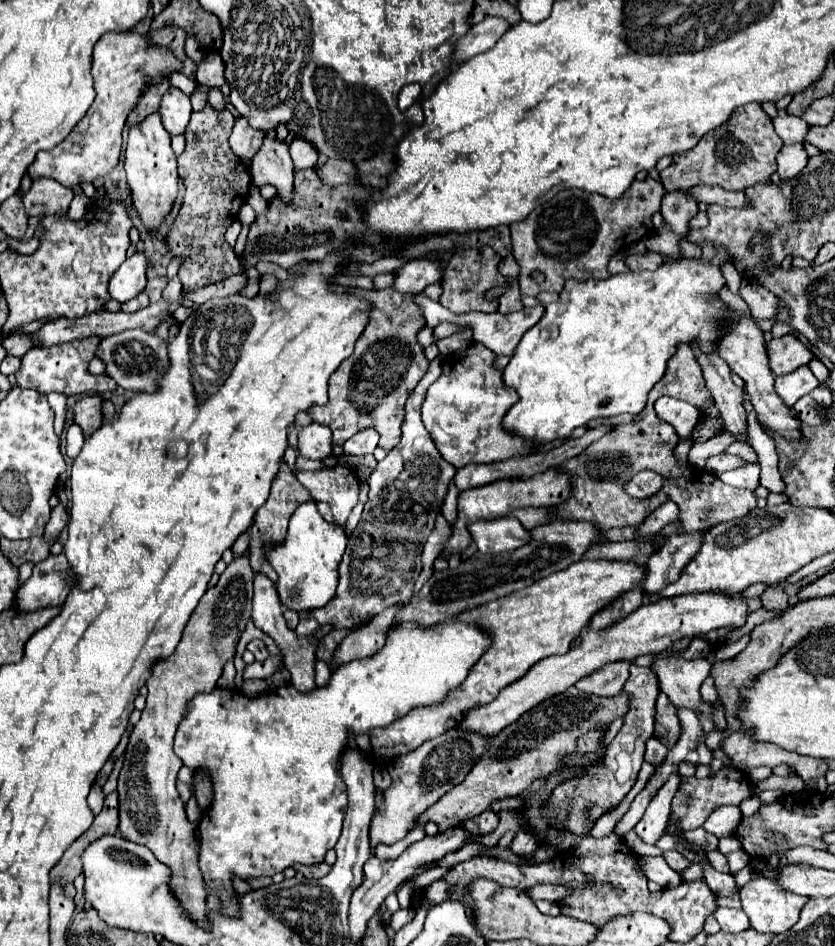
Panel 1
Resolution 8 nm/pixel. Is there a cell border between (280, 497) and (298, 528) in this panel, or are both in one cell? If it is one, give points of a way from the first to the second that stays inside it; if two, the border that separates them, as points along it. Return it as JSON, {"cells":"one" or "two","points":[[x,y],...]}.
{"cells":"two","points":[[276,583],[278,576],[264,555],[264,547],[268,543],[280,543],[281,540],[284,540],[293,512],[301,504],[313,501]]}

